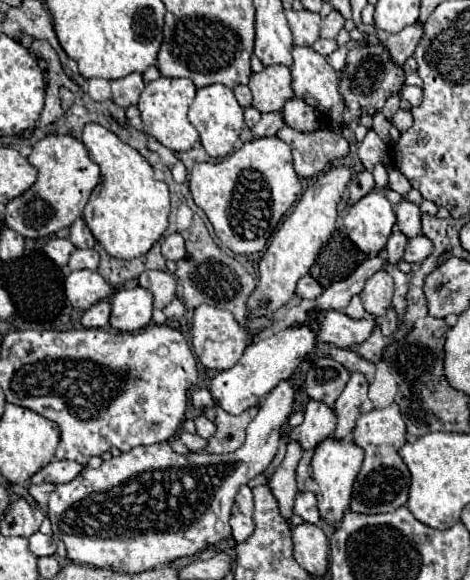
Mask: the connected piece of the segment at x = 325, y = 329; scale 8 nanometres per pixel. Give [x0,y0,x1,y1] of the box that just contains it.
[310,310,374,348]

